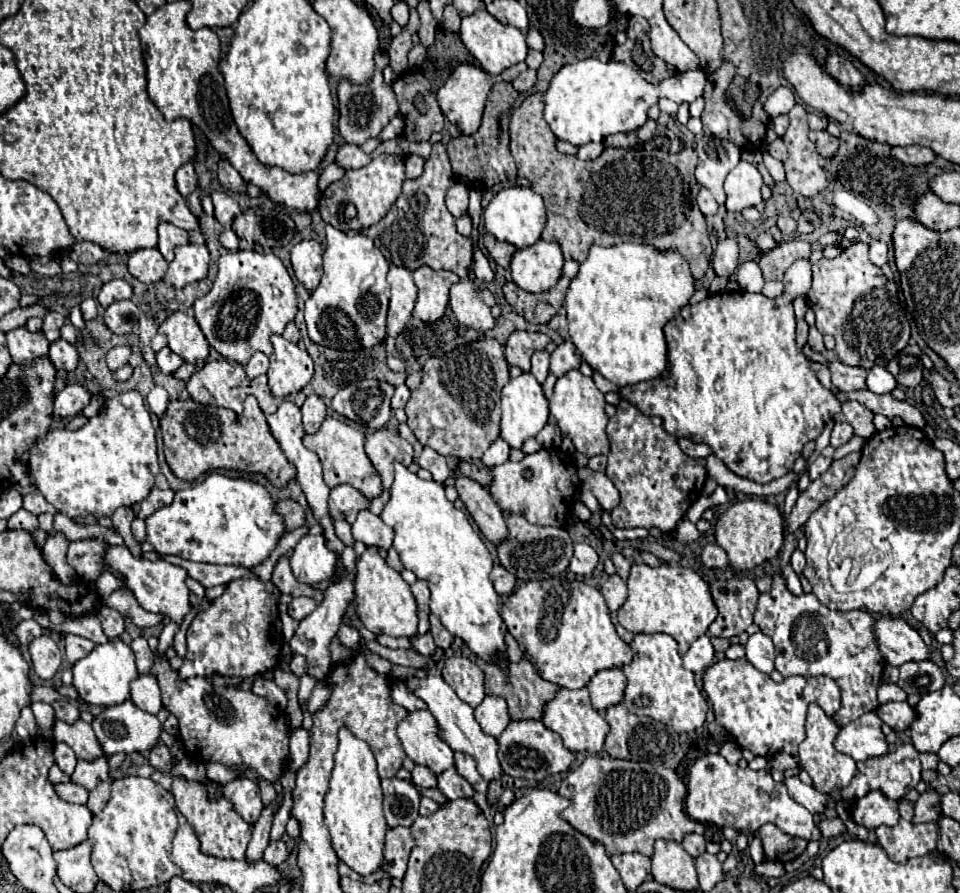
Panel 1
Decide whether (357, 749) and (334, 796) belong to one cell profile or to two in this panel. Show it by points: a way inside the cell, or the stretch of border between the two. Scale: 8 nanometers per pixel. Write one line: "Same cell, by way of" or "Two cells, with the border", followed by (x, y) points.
Same cell, by way of (344, 772)

